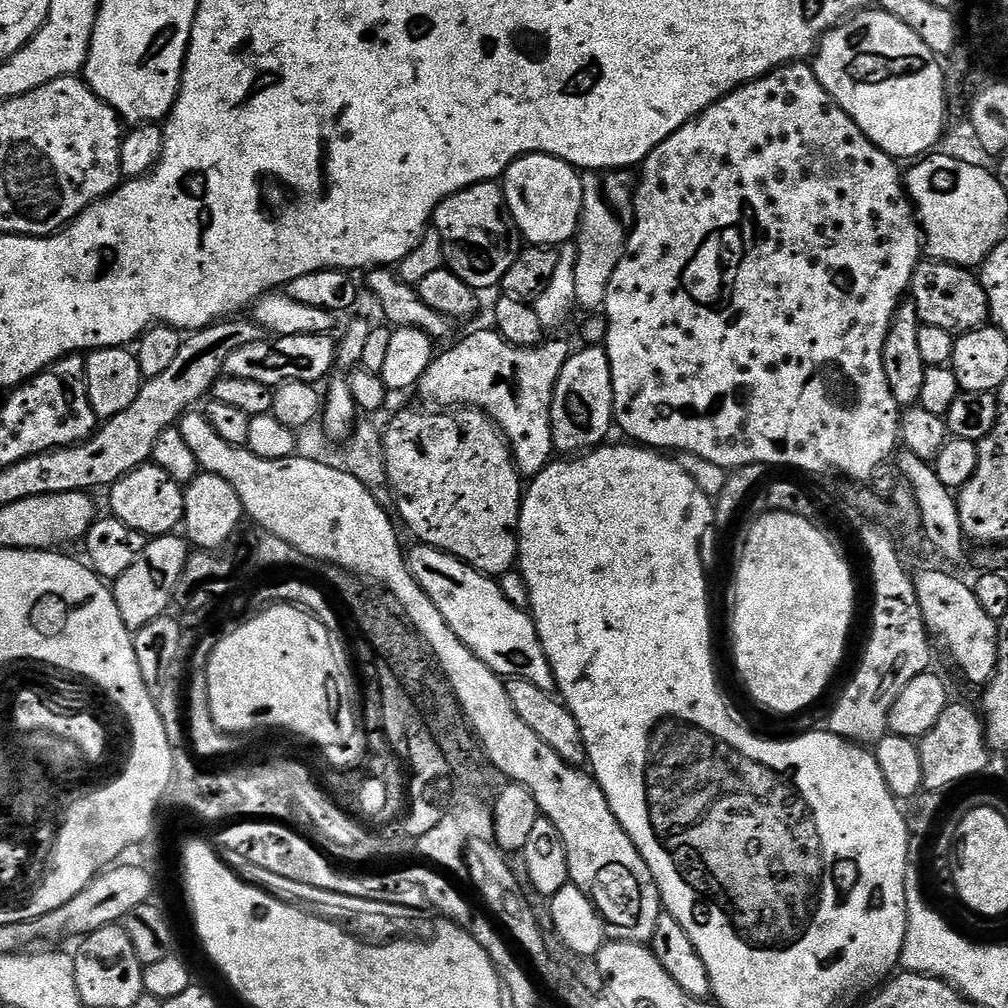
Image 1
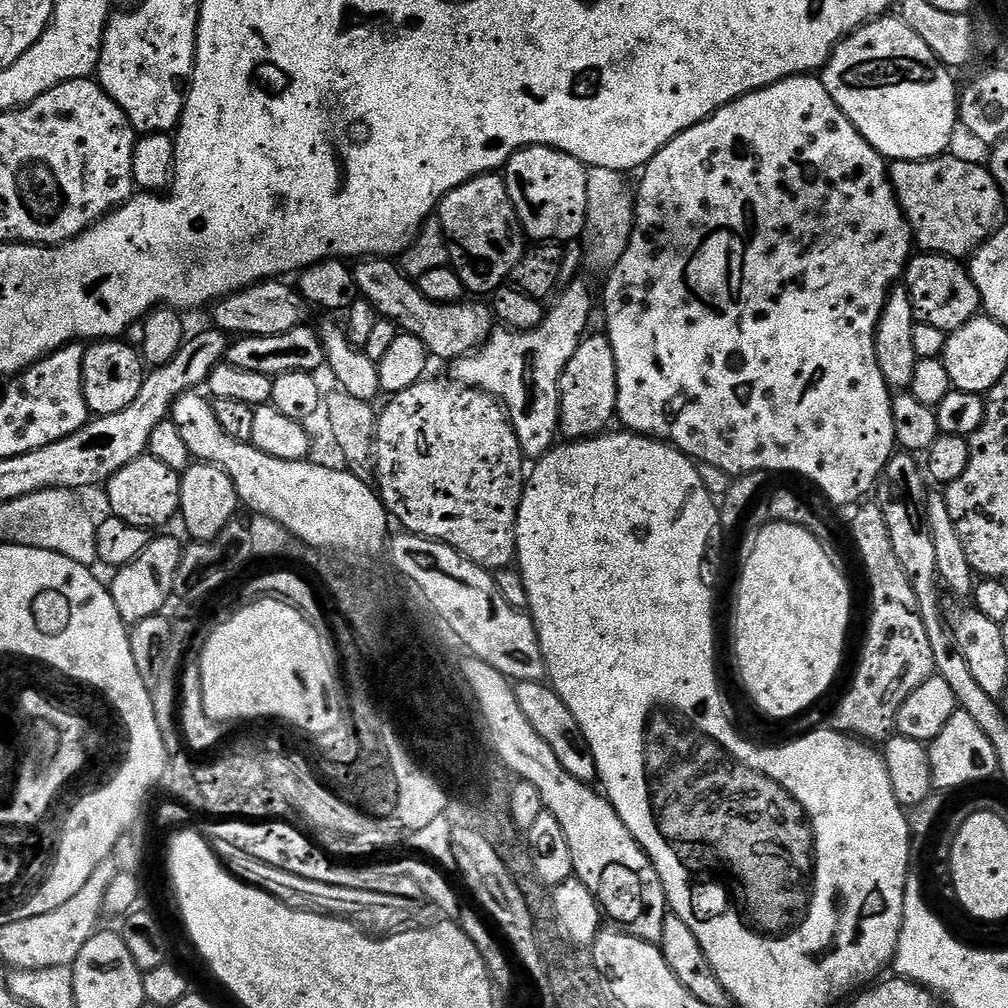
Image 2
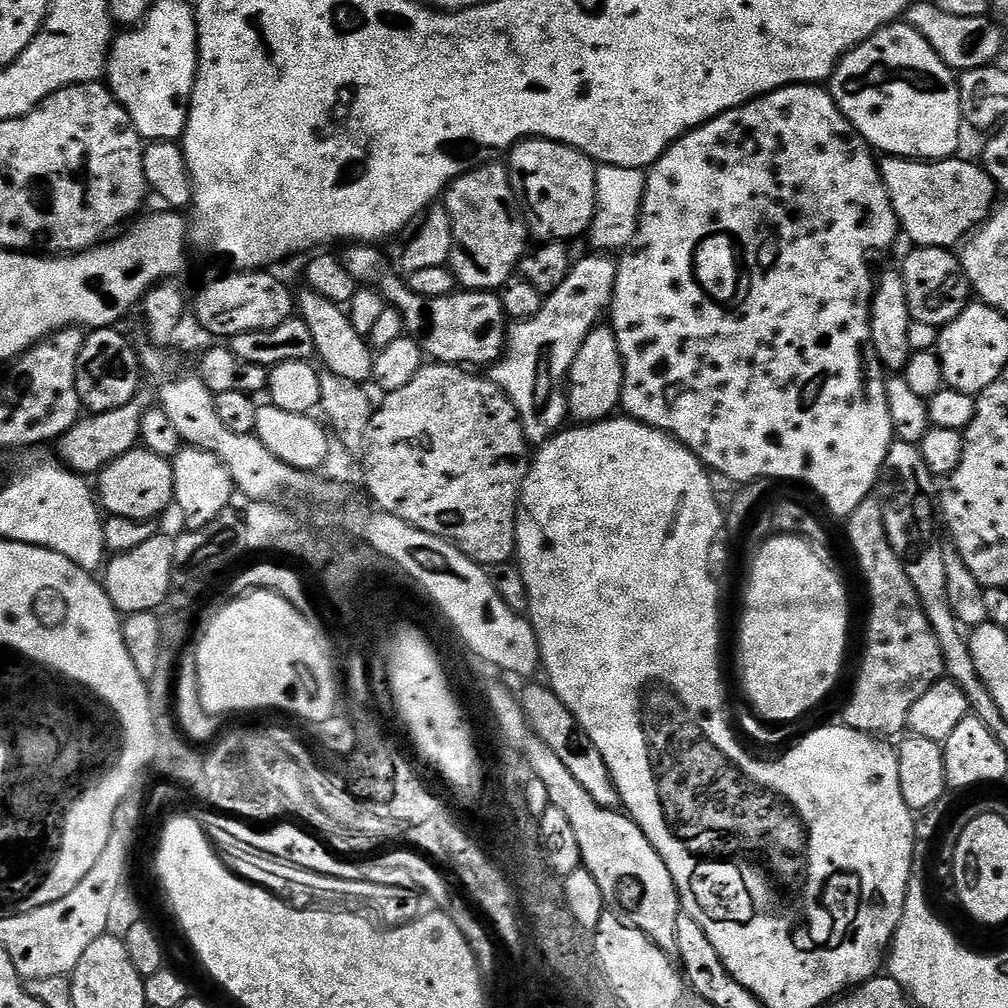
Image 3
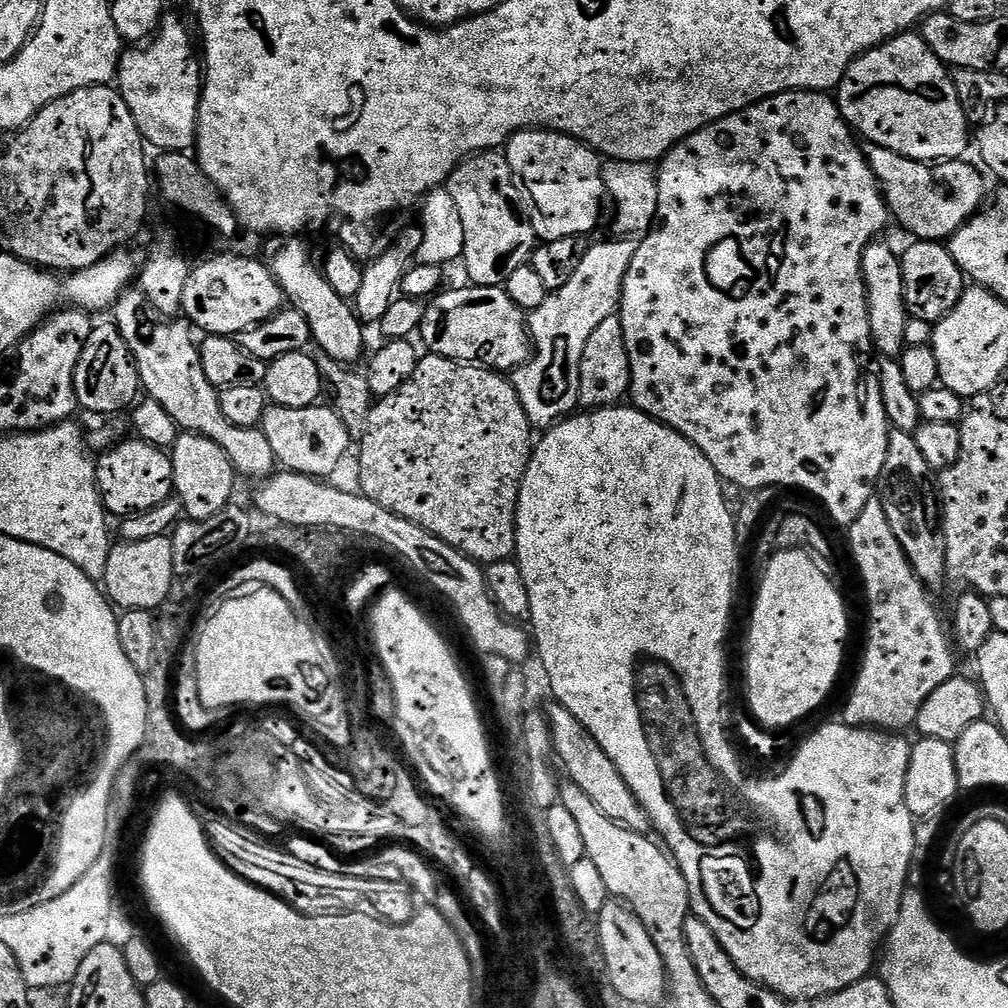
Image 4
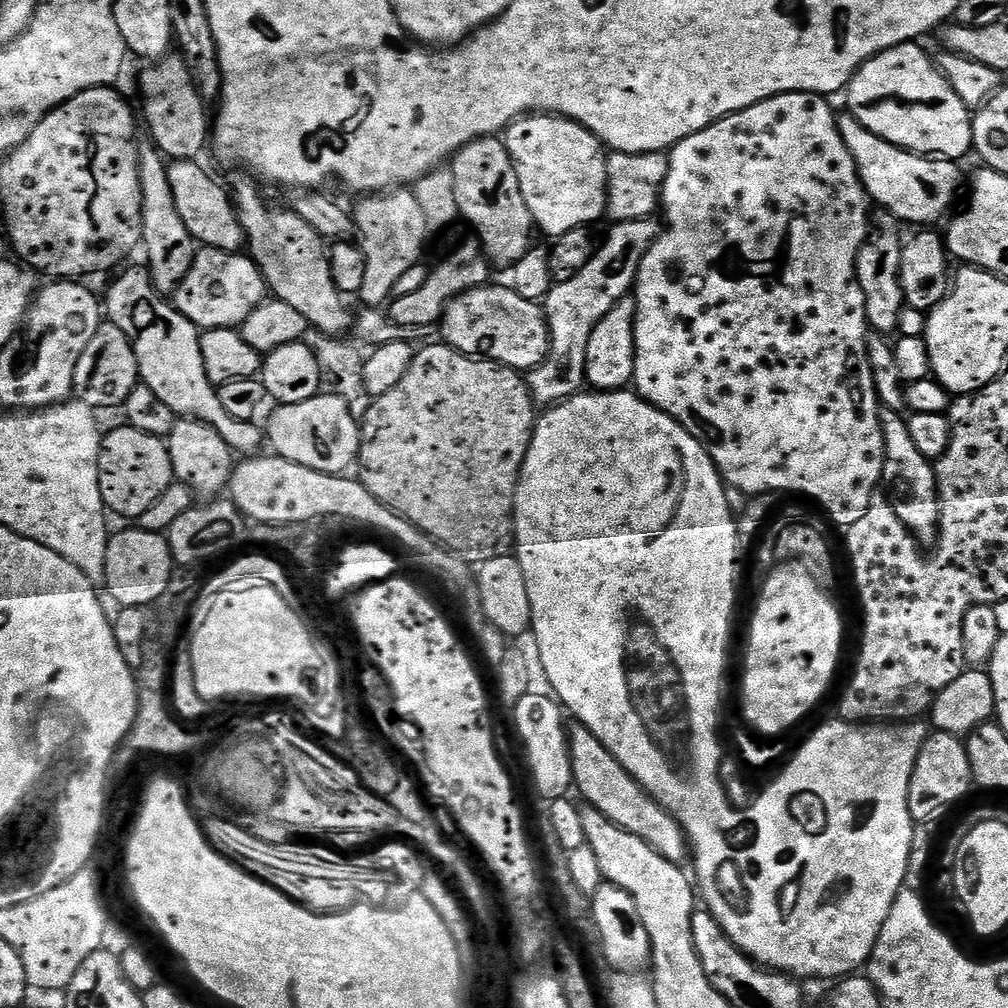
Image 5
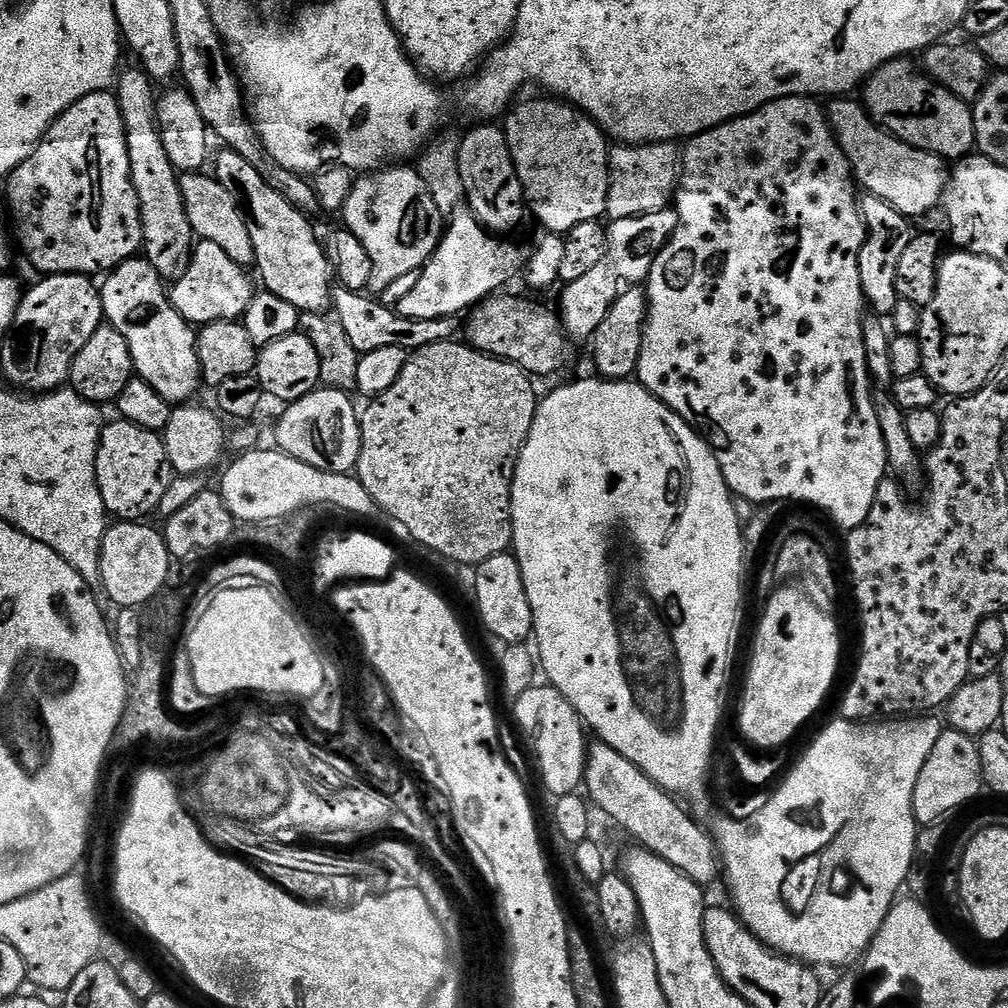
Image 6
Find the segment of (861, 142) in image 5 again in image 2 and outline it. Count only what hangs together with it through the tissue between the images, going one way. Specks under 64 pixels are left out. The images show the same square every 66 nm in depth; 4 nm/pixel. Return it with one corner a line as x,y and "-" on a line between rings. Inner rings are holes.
952,154
934,160
893,160
888,169
915,243
925,253
968,258
996,231
1002,193
991,171
968,160
955,160

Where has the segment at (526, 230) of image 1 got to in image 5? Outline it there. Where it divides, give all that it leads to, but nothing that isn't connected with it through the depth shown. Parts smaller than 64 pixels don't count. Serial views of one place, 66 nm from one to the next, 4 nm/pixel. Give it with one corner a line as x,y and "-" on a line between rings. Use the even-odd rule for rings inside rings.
529,114
527,116
521,116
520,119
515,120
513,124
509,124
506,131
503,133
502,139
504,145
508,147
510,158
514,162
514,170
518,174
518,186
522,186
522,198
526,198
526,206
532,215
532,223
539,231
541,228
549,238
555,238
575,228
588,228
592,226
595,220
605,219
606,209
608,207
608,156
599,138
590,130
586,130
586,126
582,126
573,120
567,120
565,116

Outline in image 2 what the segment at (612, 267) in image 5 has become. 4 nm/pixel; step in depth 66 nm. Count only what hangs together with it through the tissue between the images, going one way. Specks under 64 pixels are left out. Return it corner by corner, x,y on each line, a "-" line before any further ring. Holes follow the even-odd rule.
580,278
572,280
551,301
552,309
549,307
545,311
544,320
536,328
517,331
508,326
493,327
492,335
488,337
487,342
481,344
476,351
468,353
467,356
459,356
450,364
450,368
452,368
450,376
455,383
482,390
486,394
497,397
504,405
508,420
514,426
518,442
522,446
525,457
528,458
545,456
547,452
552,451
558,440
560,379
564,373
566,362
570,362
570,358
574,358
574,350
578,350
582,337
589,331
588,319
592,316
592,292
581,280

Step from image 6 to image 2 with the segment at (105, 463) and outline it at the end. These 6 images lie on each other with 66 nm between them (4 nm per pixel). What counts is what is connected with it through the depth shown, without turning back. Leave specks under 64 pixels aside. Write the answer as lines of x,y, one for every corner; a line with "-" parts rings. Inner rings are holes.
150,454
139,456
134,462
122,466
109,478
106,485
111,515
130,522
130,526
142,526
149,530
160,530
163,524
177,519
180,510
181,473
170,470
166,462
158,462

